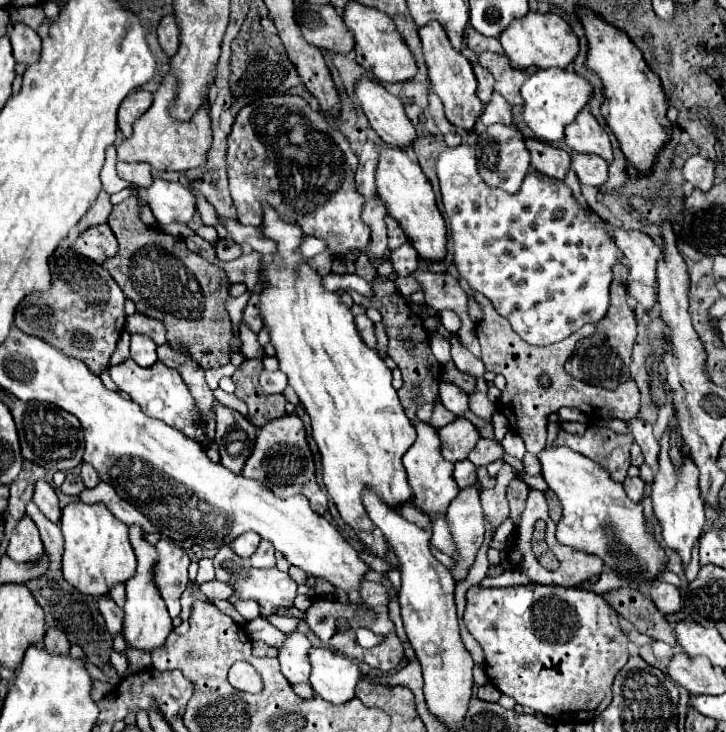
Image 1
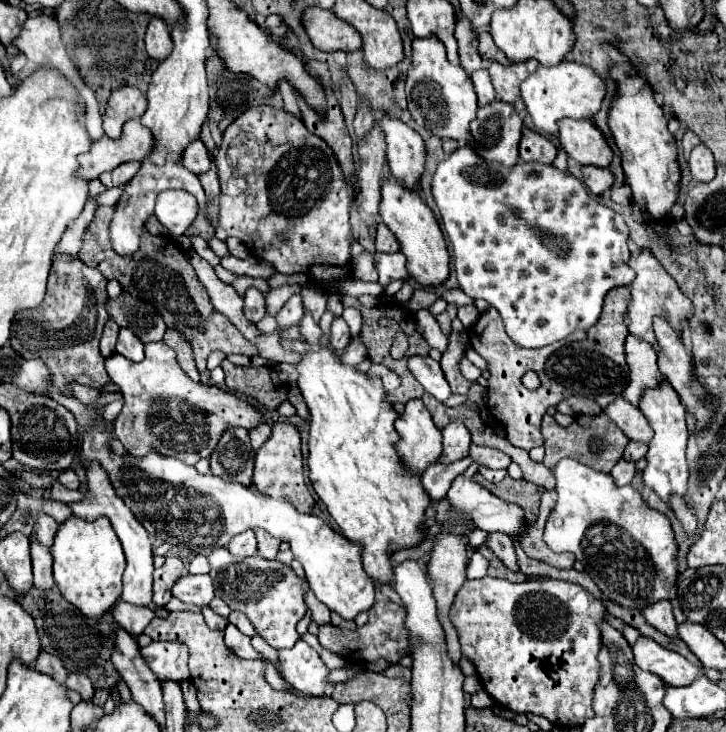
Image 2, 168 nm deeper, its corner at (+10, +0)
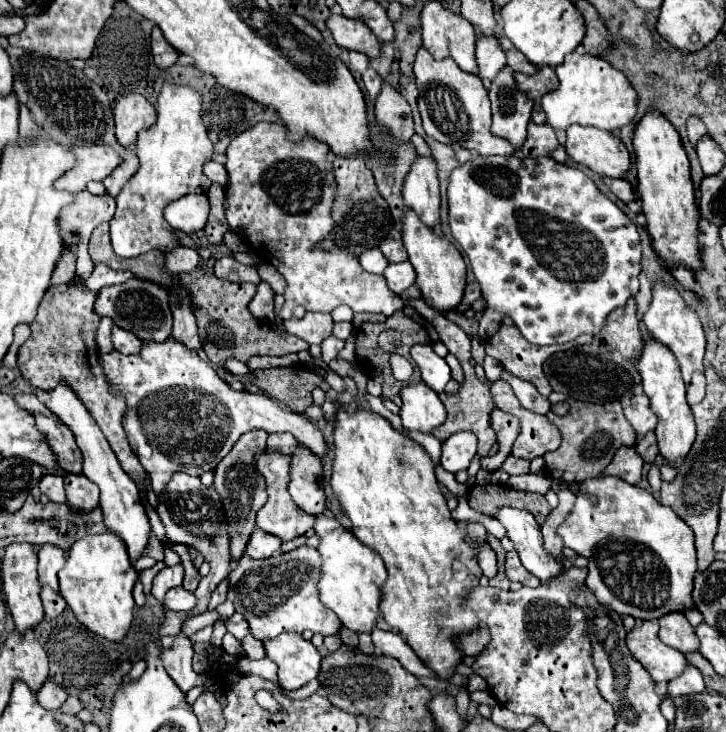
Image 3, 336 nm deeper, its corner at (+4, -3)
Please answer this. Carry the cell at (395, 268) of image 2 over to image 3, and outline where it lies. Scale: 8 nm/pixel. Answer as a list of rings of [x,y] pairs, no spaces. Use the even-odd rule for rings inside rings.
[[[399,262],[399,264],[389,264],[383,272],[387,286],[391,288],[391,292],[401,294],[403,290],[407,290],[413,282],[415,282],[415,270],[411,266],[411,262]]]

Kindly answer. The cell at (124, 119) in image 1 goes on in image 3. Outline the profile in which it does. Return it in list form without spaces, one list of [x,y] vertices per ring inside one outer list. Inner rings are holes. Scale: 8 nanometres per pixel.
[[[127,94],[115,106],[115,124],[117,124],[117,142],[121,146],[131,146],[137,140],[137,134],[151,124],[155,124],[155,108],[141,94]]]

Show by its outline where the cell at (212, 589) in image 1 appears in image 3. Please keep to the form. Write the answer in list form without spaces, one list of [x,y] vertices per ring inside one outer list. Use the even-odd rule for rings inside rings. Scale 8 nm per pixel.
[[[183,586],[171,588],[163,600],[163,606],[173,612],[189,612],[195,606],[197,598],[193,592],[187,592]]]

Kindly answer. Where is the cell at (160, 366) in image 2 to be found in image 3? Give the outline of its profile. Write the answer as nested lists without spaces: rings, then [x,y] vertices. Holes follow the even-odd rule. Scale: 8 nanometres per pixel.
[[[169,336],[165,342],[143,342],[141,352],[131,356],[111,350],[99,356],[99,364],[103,364],[103,372],[107,372],[107,378],[111,380],[111,384],[115,384],[115,392],[119,392],[119,396],[125,398],[127,410],[123,414],[123,428],[127,432],[133,452],[137,454],[143,468],[149,472],[153,492],[157,496],[167,488],[175,472],[201,476],[203,472],[215,470],[217,464],[231,452],[239,436],[249,432],[251,428],[263,428],[267,432],[291,432],[299,444],[307,446],[319,458],[327,454],[325,438],[309,418],[289,412],[279,402],[263,394],[231,390],[227,382],[217,376],[215,368],[209,362],[201,360],[197,352],[191,352],[185,344],[179,344],[179,340],[175,340],[173,336]]]

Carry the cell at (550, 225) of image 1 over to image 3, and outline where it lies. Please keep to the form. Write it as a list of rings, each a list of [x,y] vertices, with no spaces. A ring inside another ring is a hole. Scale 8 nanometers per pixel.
[[[475,156],[473,160],[469,160],[469,162],[465,162],[465,164],[461,164],[453,170],[451,180],[449,180],[449,188],[447,188],[447,198],[449,198],[449,226],[451,226],[451,232],[453,232],[453,238],[465,250],[465,254],[471,262],[475,280],[481,284],[483,298],[487,300],[487,308],[485,308],[485,312],[479,320],[479,338],[481,340],[485,340],[487,336],[493,336],[505,316],[509,316],[515,322],[519,332],[531,344],[539,344],[539,346],[565,344],[565,342],[575,340],[579,334],[593,334],[595,336],[595,334],[601,332],[607,314],[611,310],[623,306],[631,296],[635,296],[639,292],[641,244],[639,244],[637,226],[579,168],[559,164],[553,158],[535,160],[535,158],[517,158],[517,156],[511,156],[511,158],[505,158],[505,156]]]

